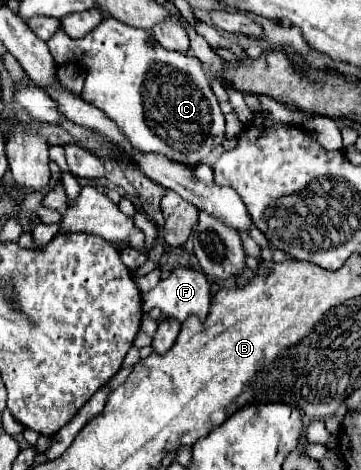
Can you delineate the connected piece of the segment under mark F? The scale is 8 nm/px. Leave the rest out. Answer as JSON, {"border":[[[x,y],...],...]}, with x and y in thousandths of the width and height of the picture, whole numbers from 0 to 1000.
{"border":[[[485,570],[463,596],[446,596],[424,617],[393,628],[396,664],[407,666],[413,655],[440,655],[463,677],[485,677],[496,685],[512,685],[524,672],[546,672],[557,685],[579,668],[584,634],[579,634],[579,600],[568,583],[546,574],[518,570]]]}

